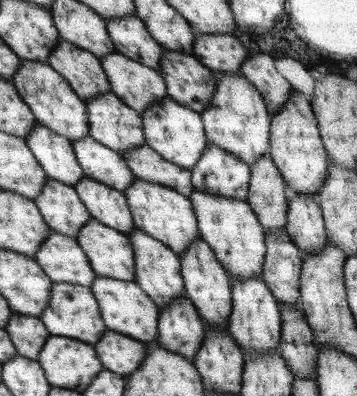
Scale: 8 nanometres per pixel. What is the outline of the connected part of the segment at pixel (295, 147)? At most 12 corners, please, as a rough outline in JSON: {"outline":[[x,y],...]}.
{"outline":[[291,89],[270,116],[268,158],[284,184],[317,194],[327,177],[310,103]]}

